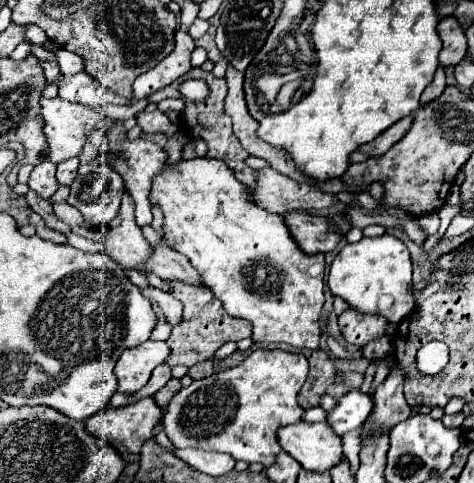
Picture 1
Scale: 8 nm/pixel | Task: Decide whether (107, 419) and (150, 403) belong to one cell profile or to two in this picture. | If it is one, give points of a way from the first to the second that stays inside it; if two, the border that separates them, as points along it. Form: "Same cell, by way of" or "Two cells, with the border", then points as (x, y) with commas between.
Same cell, by way of (128, 410)

